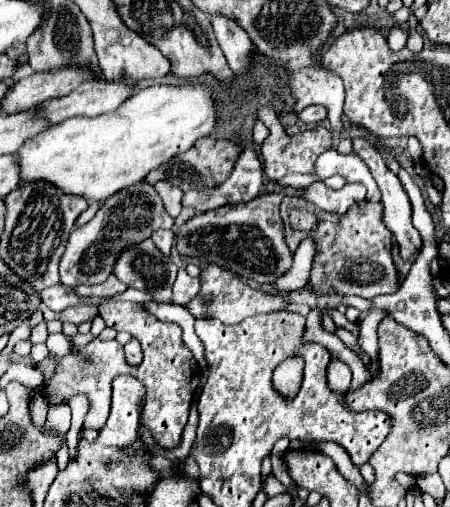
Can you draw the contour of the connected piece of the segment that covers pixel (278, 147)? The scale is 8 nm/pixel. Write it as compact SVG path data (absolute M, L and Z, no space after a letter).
M265 107L259 109L259 119L269 129L269 137L261 145L261 155L263 155L265 175L273 181L279 181L289 173L311 173L315 169L315 159L332 146L331 134L325 127L317 127L317 129L297 133L297 135L287 135L283 125L279 123L277 115L271 109L265 109Z

